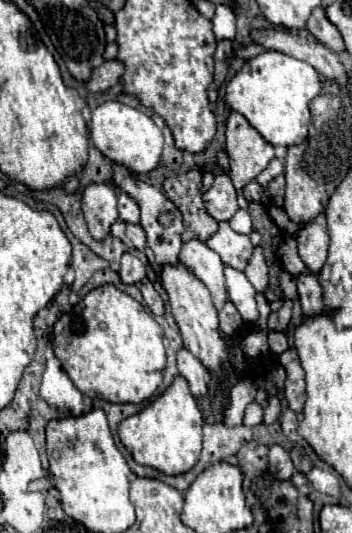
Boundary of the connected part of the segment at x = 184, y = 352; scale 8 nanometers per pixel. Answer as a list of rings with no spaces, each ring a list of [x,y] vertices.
[[[180,347],[178,353],[178,371],[180,375],[188,381],[190,391],[194,397],[202,397],[208,391],[208,381],[210,381],[210,373],[208,369],[204,369],[204,365],[200,363],[200,359],[196,359],[188,347]]]

